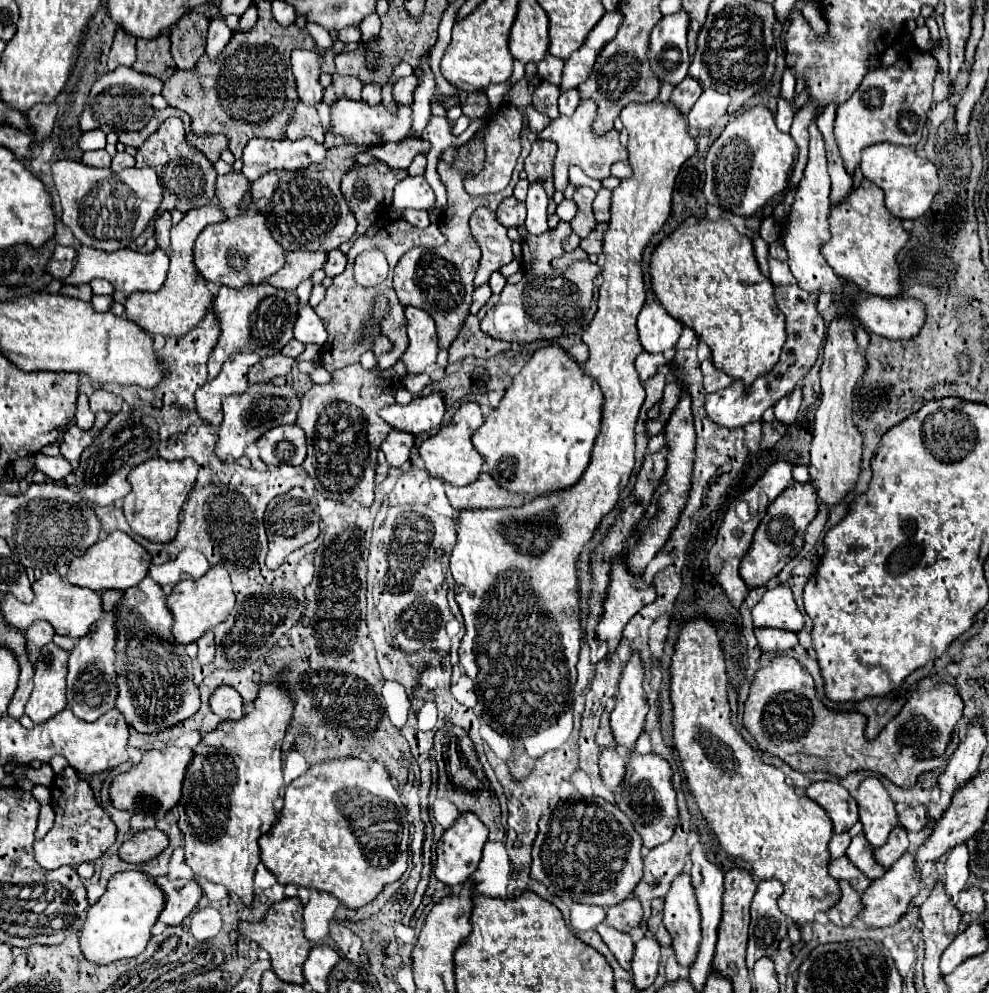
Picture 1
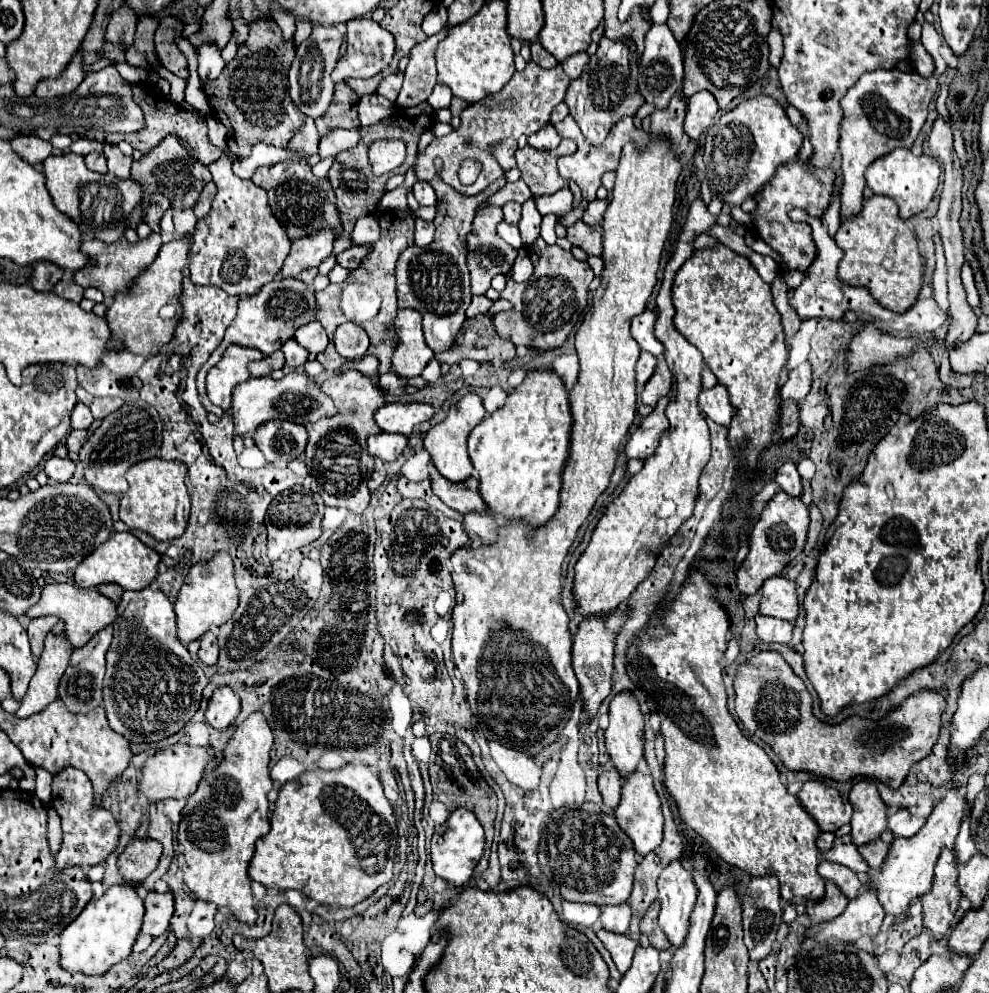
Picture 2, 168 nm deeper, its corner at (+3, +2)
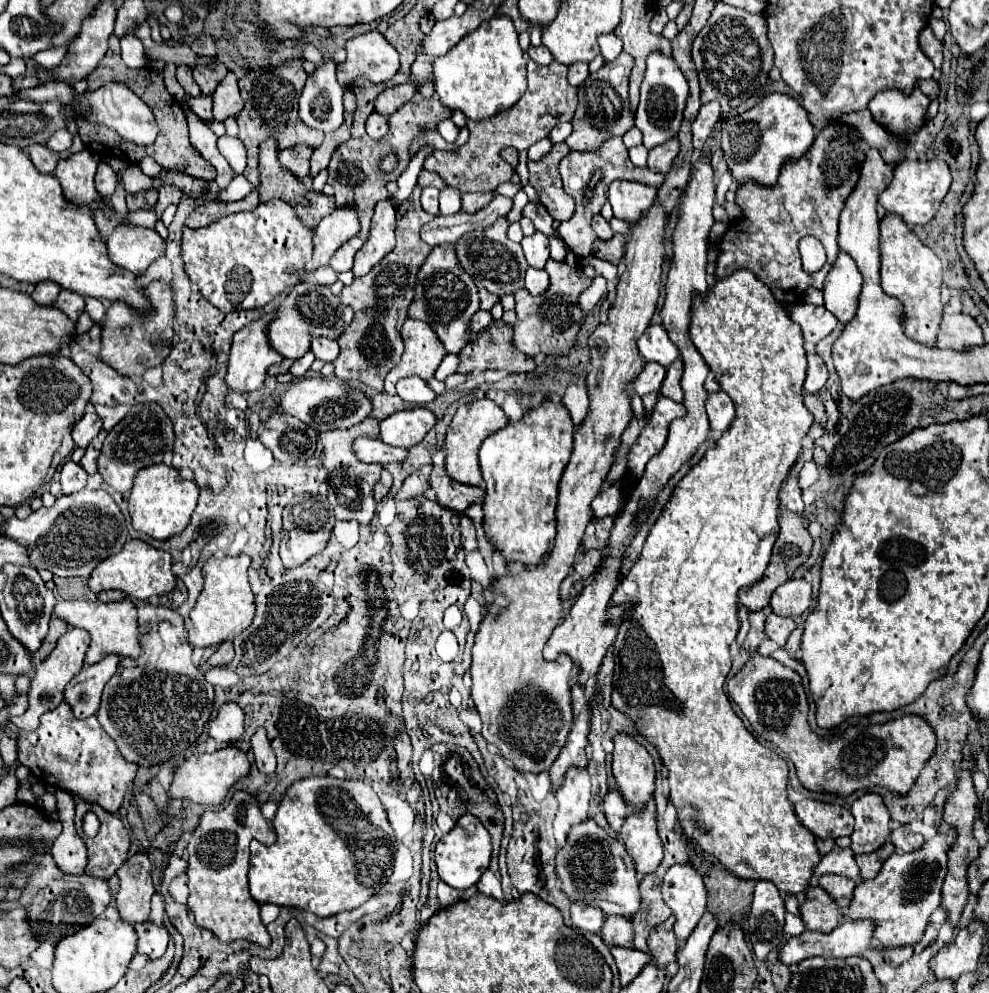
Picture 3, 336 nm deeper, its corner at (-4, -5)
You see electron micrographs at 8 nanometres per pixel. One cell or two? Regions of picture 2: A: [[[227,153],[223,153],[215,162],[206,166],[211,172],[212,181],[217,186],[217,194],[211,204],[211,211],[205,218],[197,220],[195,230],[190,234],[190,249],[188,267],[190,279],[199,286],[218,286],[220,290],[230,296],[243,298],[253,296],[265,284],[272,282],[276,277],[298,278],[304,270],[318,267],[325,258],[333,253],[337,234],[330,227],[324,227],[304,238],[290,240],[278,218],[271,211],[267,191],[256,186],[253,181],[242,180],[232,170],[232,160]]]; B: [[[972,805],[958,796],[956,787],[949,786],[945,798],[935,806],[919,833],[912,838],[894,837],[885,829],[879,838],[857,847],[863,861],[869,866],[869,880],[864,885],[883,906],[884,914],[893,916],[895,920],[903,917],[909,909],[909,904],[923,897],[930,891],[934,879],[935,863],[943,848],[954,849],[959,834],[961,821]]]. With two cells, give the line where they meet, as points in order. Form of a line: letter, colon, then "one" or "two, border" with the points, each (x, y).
A: two, border (292, 241), (286, 258), (279, 275)
B: two, border (894, 837), (879, 866), (870, 872)

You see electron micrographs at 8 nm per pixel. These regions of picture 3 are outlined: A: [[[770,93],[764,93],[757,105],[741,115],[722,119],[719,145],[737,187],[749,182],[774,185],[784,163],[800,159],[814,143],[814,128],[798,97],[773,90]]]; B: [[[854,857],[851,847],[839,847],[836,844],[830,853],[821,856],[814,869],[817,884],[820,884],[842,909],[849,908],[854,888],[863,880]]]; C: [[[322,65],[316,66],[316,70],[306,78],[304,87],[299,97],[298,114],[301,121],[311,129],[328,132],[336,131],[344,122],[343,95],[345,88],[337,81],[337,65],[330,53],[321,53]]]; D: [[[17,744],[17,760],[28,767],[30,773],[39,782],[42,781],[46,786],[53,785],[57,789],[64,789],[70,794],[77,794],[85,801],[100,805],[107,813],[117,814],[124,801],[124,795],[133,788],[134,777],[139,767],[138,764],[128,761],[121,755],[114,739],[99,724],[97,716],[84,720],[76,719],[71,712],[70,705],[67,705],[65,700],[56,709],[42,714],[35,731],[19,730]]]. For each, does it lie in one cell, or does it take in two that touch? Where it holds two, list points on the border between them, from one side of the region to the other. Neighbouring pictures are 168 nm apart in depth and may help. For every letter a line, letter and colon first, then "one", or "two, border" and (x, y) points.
A: one
B: two, border (816, 878), (822, 874), (835, 873), (848, 876), (857, 883)
C: one
D: one

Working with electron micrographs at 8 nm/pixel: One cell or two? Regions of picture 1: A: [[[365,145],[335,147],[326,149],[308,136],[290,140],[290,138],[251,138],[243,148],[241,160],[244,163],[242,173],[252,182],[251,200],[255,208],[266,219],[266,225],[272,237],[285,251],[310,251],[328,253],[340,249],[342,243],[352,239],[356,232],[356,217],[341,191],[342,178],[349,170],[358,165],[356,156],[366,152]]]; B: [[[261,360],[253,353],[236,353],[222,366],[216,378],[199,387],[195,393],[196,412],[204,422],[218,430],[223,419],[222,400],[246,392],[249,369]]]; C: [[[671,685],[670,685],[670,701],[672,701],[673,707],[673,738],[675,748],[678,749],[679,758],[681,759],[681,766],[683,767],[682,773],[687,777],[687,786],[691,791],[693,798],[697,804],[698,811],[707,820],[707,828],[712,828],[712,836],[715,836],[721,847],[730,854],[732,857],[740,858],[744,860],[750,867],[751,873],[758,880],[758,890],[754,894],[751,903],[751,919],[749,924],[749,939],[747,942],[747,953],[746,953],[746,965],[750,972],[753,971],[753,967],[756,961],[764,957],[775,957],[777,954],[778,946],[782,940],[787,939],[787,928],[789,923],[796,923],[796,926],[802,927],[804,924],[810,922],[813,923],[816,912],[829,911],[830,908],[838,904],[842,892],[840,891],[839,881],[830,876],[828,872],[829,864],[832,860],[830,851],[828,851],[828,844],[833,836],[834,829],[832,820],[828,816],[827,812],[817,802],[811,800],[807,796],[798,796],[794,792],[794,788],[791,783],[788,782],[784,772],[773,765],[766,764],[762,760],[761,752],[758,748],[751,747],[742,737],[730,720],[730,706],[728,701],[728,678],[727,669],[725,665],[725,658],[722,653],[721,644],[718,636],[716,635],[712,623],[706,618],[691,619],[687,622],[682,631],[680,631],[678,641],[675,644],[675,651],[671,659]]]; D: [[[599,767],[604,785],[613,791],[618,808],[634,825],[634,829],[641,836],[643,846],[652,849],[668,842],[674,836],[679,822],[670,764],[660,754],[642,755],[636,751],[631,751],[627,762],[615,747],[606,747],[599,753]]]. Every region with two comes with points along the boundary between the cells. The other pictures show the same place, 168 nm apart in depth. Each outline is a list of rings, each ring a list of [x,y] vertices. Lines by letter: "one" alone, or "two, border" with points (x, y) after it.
A: two, border (327, 149), (324, 159), (319, 163), (310, 164), (297, 171), (269, 171), (252, 183)
B: one
C: two, border (758, 880), (774, 878), (779, 881), (782, 886), (782, 892), (776, 903), (790, 921)
D: two, border (627, 762), (624, 765), (624, 774), (621, 781), (613, 791)

